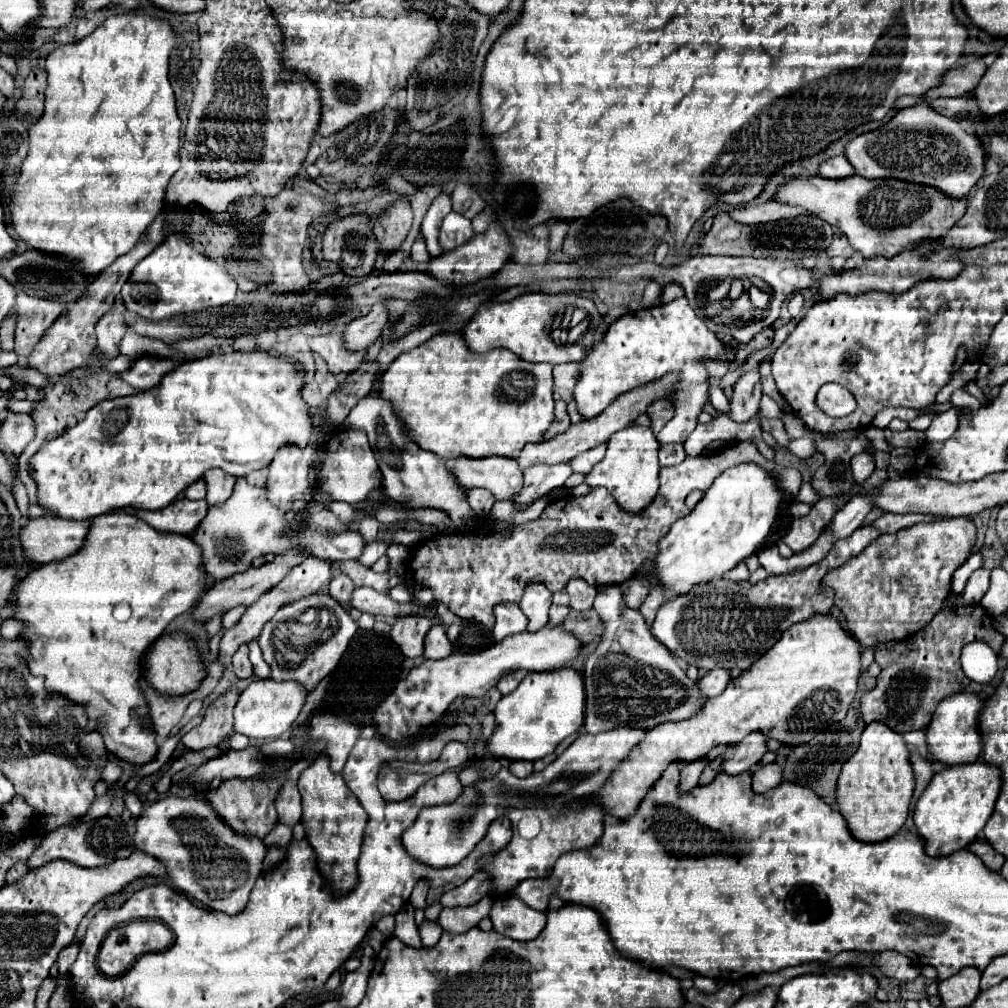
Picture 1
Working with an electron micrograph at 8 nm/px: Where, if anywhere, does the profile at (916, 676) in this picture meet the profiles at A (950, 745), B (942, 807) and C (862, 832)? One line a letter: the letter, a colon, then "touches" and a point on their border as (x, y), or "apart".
A: touches (938, 703)
B: apart
C: touches (885, 724)

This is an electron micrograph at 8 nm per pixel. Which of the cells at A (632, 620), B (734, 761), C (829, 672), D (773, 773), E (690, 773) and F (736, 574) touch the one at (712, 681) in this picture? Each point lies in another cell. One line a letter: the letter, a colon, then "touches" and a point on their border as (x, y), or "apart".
A: touches (701, 690)
B: apart
C: touches (722, 693)
D: apart
E: apart
F: apart

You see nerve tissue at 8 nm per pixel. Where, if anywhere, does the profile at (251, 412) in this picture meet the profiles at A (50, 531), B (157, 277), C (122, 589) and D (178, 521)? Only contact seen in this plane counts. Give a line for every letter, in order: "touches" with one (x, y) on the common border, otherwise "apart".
A: touches (70, 518)
B: apart
C: touches (101, 514)
D: touches (148, 509)

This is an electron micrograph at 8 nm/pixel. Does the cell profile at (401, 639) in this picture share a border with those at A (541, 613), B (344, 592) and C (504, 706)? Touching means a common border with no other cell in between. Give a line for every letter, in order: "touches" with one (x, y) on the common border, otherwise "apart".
A: apart
B: apart
C: apart

